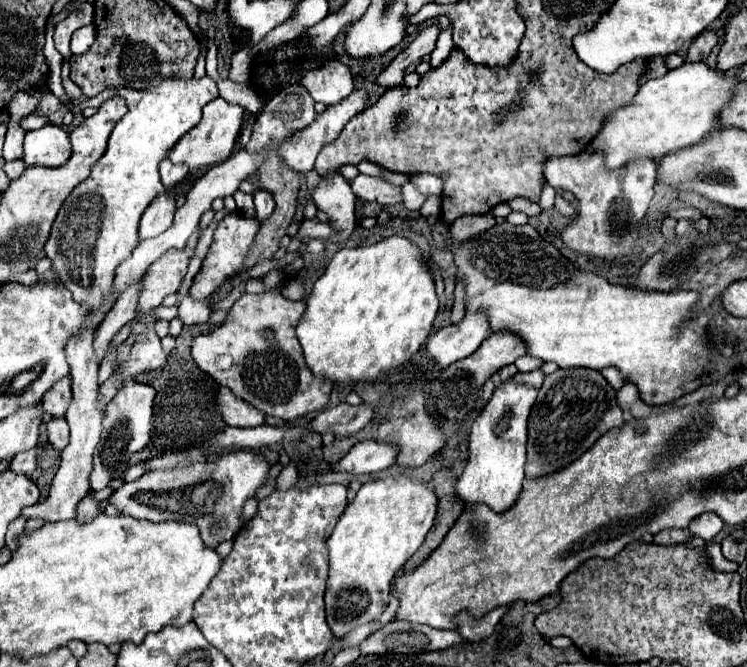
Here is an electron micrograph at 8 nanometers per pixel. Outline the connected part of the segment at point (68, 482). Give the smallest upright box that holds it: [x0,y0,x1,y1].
[24,330,104,522]

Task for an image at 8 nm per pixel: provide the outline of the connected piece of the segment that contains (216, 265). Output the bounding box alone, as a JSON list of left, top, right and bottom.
[190,212,260,300]

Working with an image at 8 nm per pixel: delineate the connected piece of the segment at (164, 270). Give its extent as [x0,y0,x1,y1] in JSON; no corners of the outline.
[136,246,194,310]

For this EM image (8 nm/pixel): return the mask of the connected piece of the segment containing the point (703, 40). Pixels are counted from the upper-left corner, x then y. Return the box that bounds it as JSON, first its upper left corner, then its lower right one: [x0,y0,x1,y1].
[686,30,718,62]

